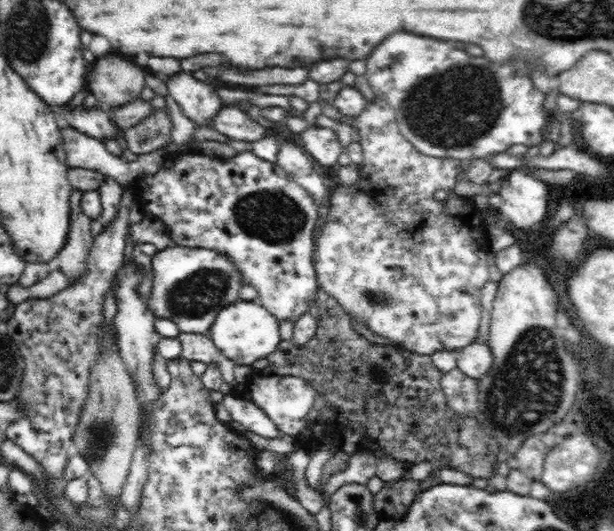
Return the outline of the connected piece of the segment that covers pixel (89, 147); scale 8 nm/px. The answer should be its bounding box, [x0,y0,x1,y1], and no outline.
[61,126,168,184]

